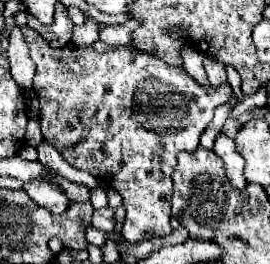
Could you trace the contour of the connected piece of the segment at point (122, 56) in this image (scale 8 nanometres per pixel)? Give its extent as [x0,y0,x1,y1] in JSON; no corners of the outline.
[22,28,234,242]

